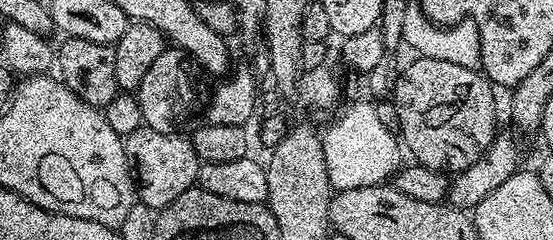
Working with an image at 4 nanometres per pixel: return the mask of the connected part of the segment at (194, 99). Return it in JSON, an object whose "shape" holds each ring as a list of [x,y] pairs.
{"shape":[[[166,46],[165,51],[159,53],[159,57],[155,57],[151,69],[143,73],[143,81],[139,81],[135,92],[139,109],[143,109],[144,126],[159,129],[159,133],[179,135],[188,132],[198,122],[196,119],[200,120],[204,116],[211,94],[210,84],[205,82],[205,72],[184,49]]]}

